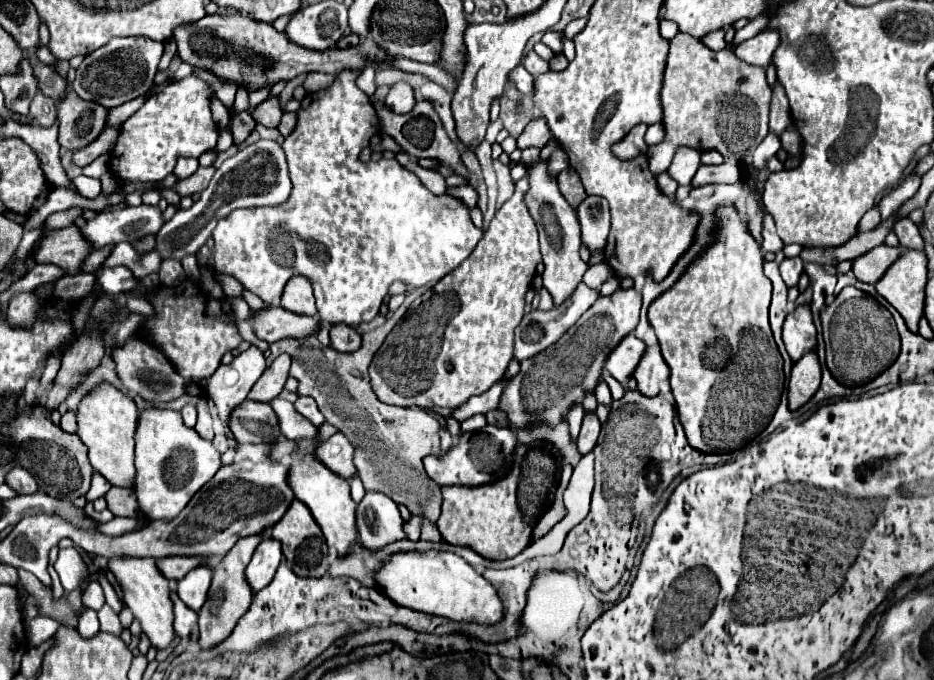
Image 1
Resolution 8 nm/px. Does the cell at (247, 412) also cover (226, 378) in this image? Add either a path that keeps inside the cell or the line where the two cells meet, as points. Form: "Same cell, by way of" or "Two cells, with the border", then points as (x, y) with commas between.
Two cells, with the border (239, 444), (230, 429), (229, 420), (234, 409), (239, 407), (248, 398)

